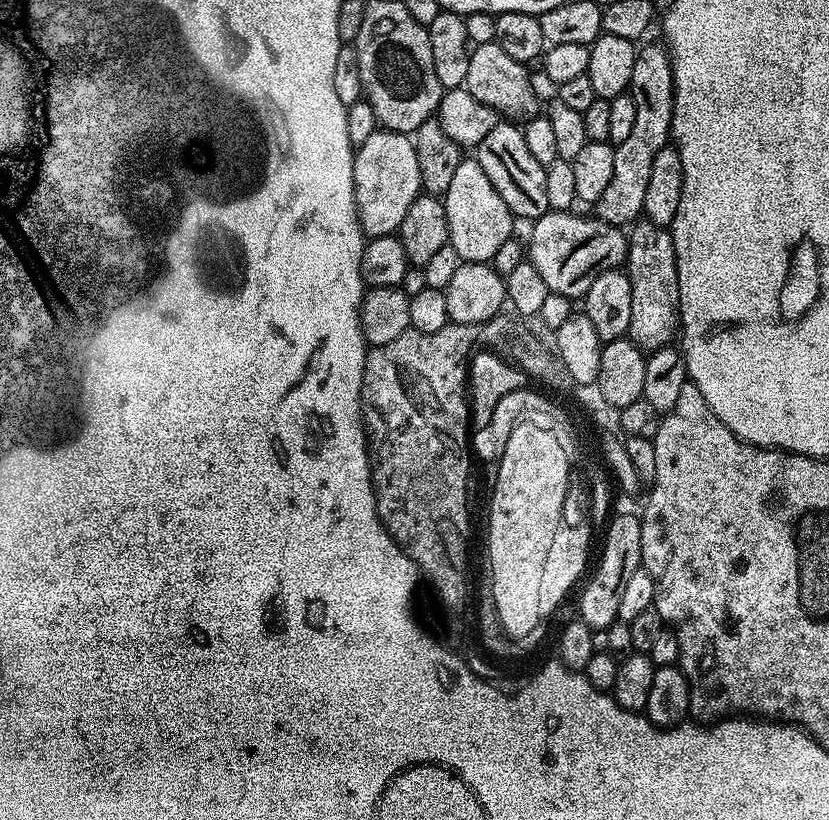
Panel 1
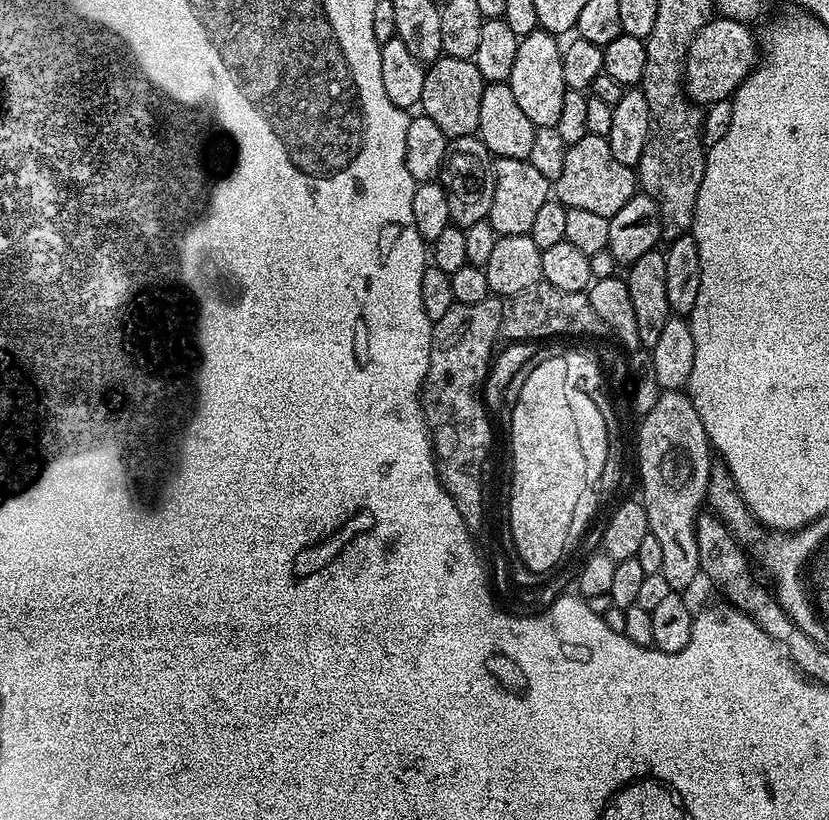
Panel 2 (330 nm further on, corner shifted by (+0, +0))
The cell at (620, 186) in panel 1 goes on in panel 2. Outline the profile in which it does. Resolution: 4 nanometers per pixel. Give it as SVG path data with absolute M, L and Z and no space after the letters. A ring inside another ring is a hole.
M713 18L698 30L698 34L690 42L688 56L684 59L684 91L688 99L701 106L714 105L719 100L727 100L735 92L736 87L751 74L758 63L758 40L752 37L753 29L737 20Z

